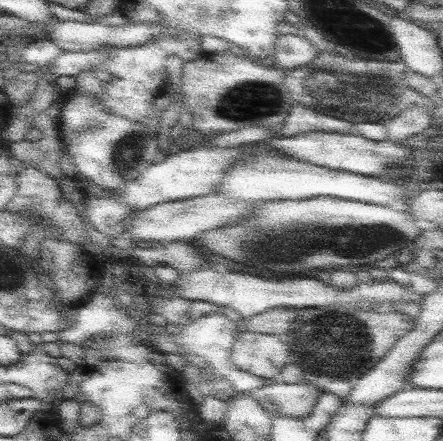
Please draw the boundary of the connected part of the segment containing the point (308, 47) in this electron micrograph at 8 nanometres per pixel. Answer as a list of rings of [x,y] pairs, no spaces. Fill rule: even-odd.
[[[279,34],[275,45],[275,63],[283,72],[307,66],[320,53],[309,39],[298,34]]]

